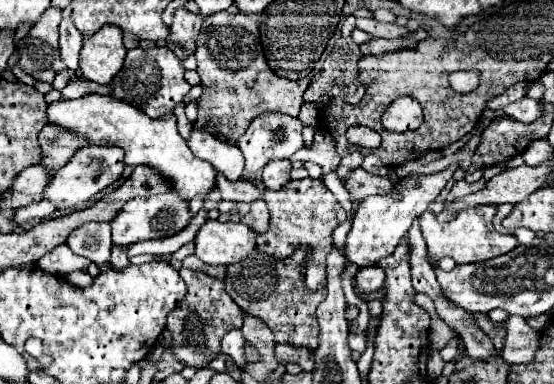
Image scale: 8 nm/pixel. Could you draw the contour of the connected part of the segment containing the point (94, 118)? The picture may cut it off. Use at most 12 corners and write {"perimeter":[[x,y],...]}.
{"perimeter":[[86,94],[50,104],[48,122],[120,146],[128,166],[164,172],[184,200],[216,170],[192,154],[174,114]]}

